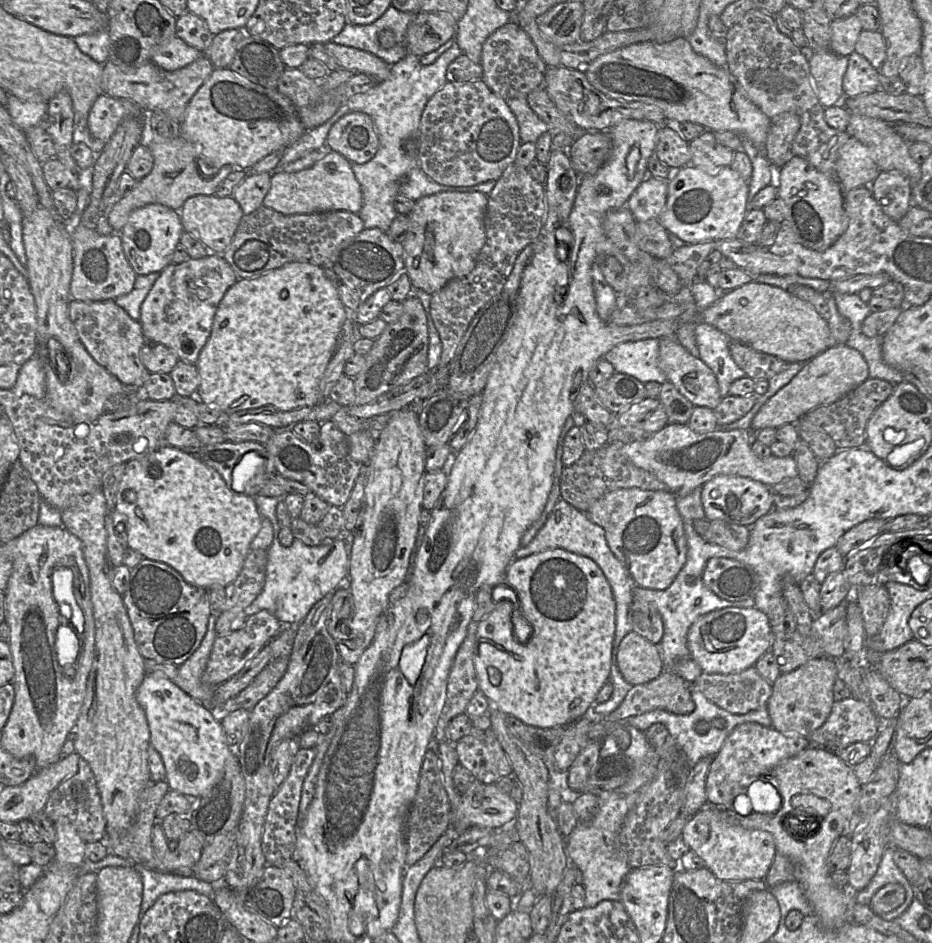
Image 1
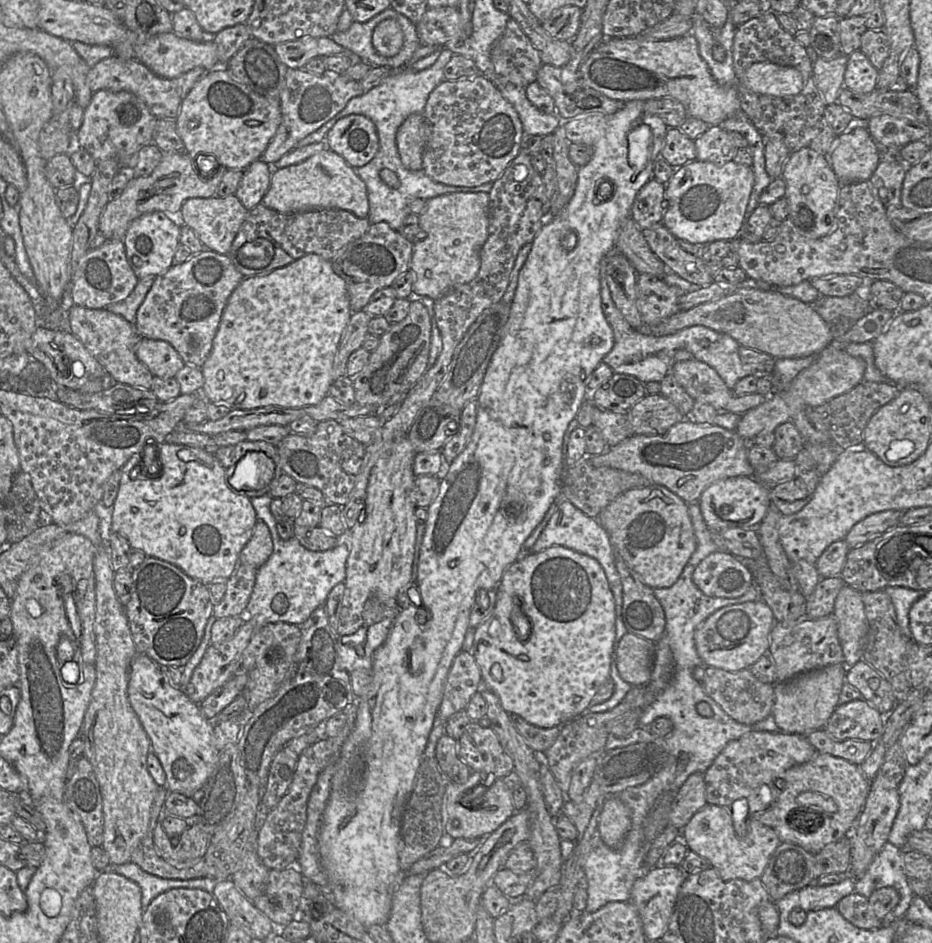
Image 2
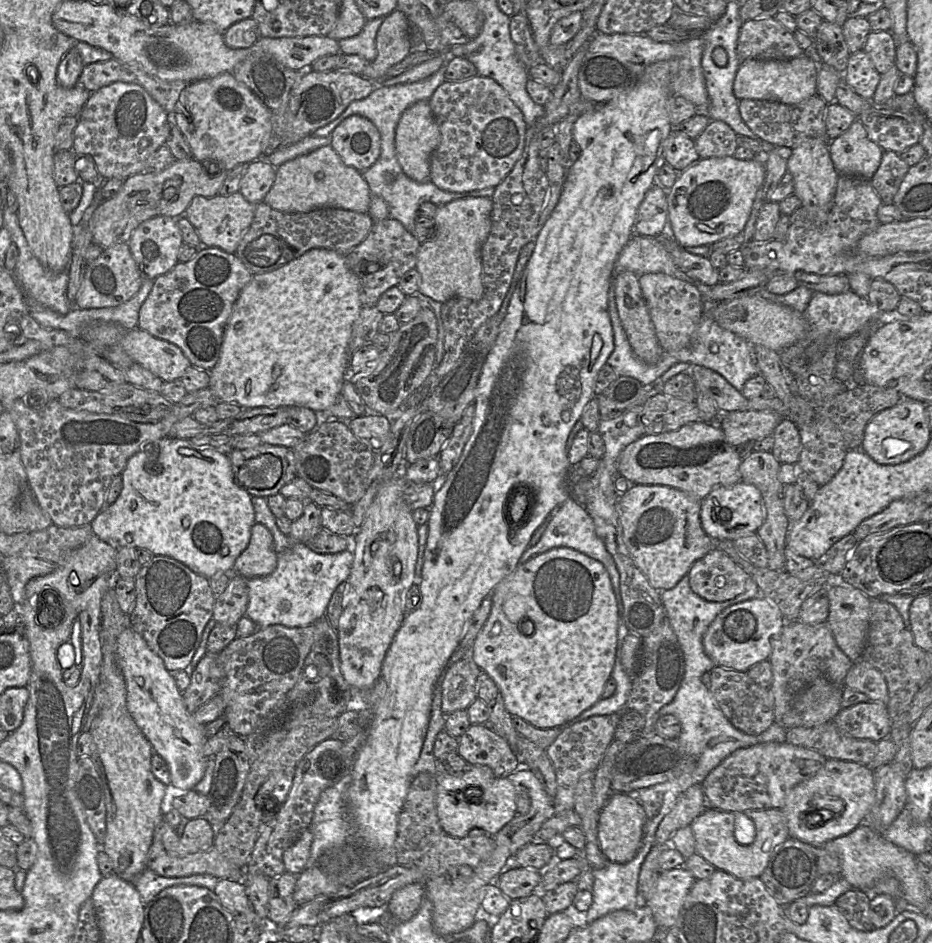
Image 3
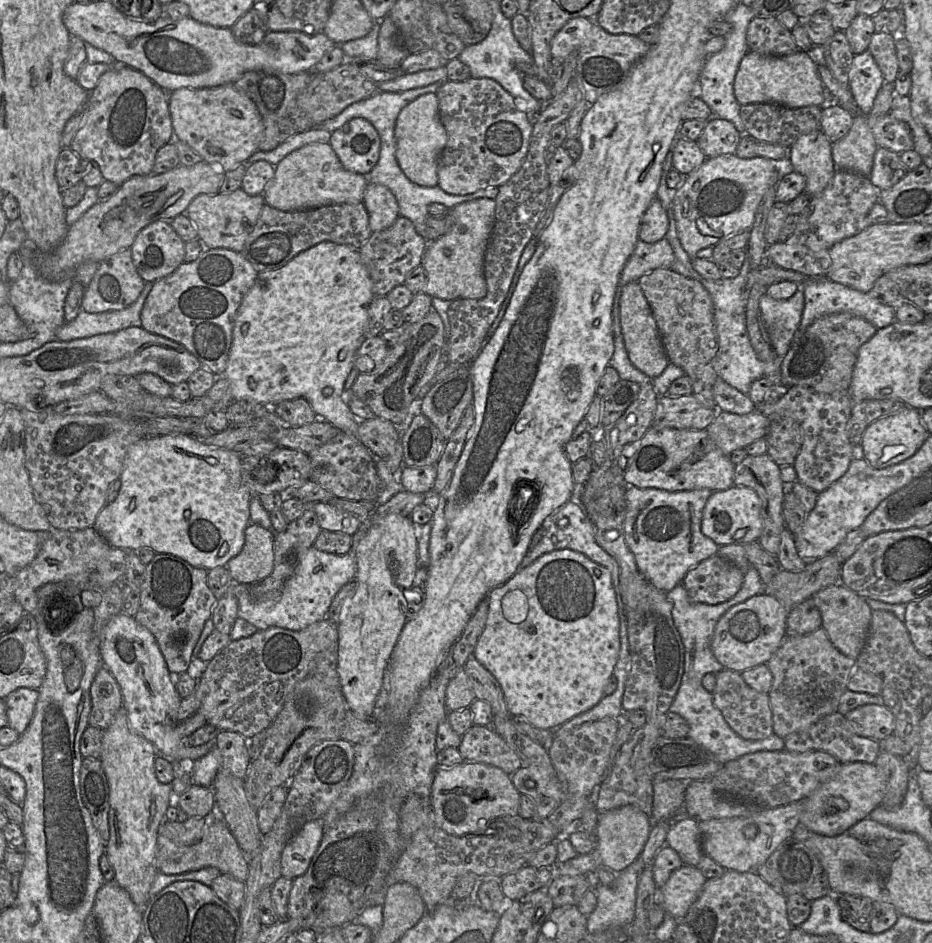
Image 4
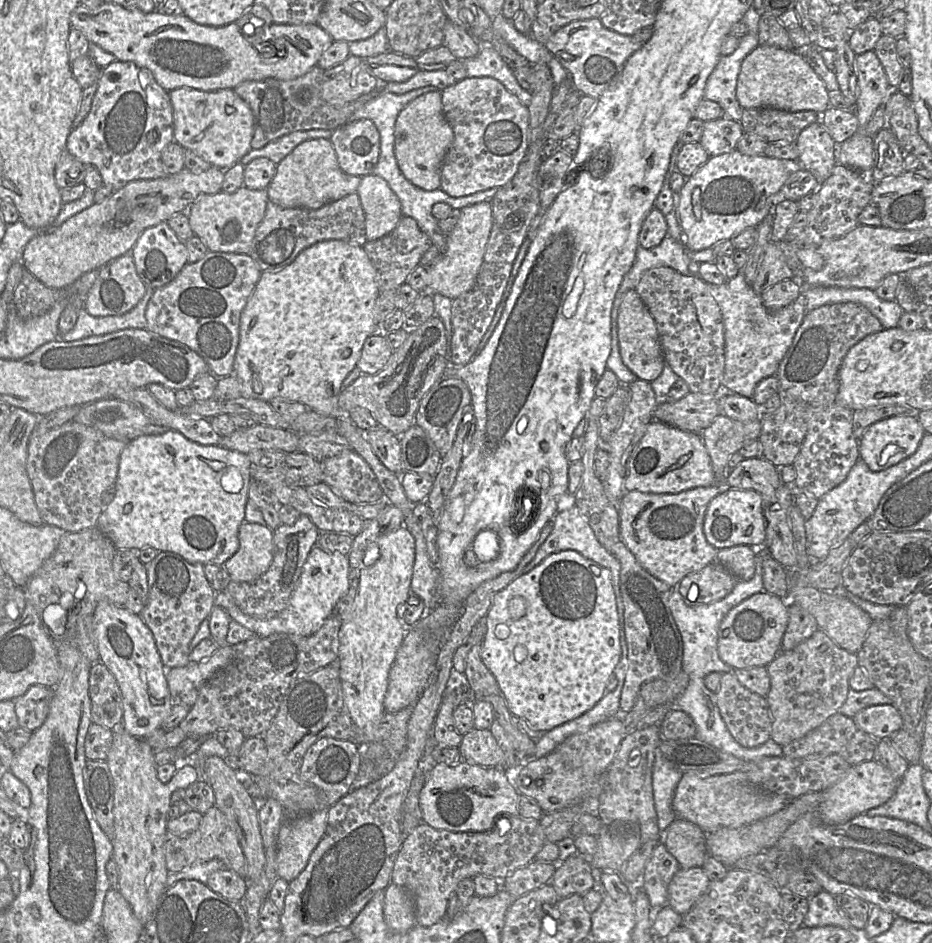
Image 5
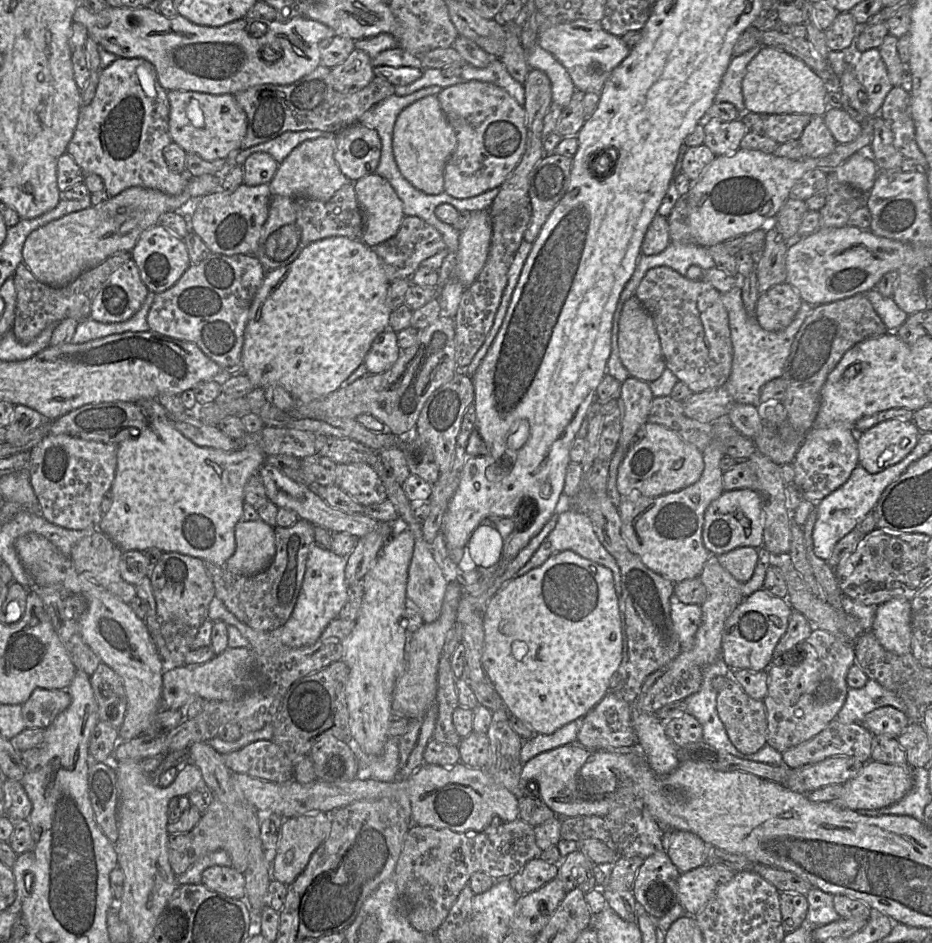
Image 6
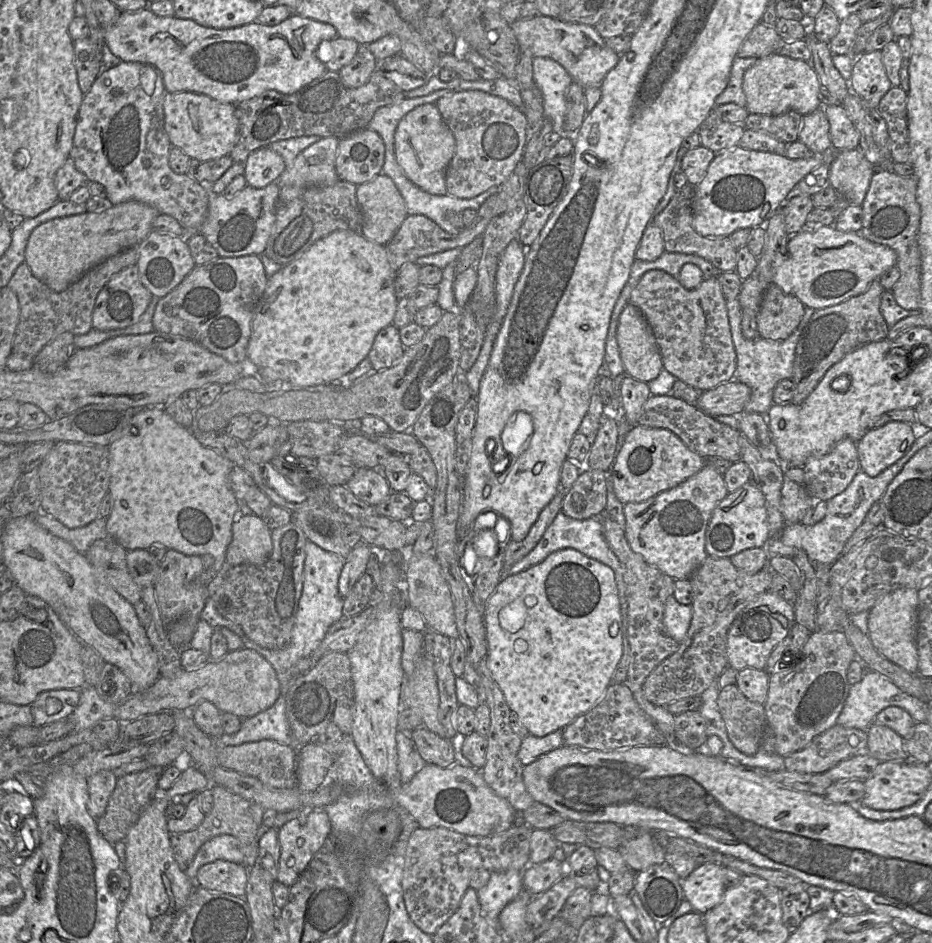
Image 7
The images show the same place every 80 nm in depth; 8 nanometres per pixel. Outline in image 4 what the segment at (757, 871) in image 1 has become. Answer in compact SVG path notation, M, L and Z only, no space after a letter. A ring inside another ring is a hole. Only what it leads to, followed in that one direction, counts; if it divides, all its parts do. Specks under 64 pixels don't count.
M803 800L776 808L759 809L748 817L699 821L703 853L726 870L741 873L755 871L782 843L793 837L794 830L800 821L802 809ZM748 825L754 825L757 828L757 834L752 839L747 839L744 835L744 829Z

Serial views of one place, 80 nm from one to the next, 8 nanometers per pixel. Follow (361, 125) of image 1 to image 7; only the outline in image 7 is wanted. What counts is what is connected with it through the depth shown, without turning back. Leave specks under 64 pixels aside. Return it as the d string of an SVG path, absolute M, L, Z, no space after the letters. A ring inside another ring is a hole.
M368 128L339 140L336 172L340 180L356 186L382 173L385 146L383 140Z

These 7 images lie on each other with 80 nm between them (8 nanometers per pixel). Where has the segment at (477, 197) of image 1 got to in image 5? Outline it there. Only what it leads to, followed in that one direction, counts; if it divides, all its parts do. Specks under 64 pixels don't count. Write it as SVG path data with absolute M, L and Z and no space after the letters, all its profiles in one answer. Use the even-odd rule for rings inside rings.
M480 202L462 208L456 226L450 234L446 235L445 251L428 268L430 272L430 283L427 292L440 293L454 300L472 290L484 258L491 229L491 202Z

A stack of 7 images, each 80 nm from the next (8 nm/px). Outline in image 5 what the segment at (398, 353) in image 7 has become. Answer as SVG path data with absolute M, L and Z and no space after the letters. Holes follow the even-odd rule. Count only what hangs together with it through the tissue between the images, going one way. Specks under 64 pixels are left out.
M374 333L365 340L356 366L362 374L376 374L387 365L393 352L385 333Z

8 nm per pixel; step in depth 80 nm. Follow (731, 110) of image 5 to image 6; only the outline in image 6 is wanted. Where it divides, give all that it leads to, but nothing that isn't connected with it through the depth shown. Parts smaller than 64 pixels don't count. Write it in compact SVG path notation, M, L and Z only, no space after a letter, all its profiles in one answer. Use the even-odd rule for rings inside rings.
M756 45L739 56L733 56L715 95L715 103L728 102L733 104L741 116L747 112L742 94L742 81L748 64L762 47L762 45Z

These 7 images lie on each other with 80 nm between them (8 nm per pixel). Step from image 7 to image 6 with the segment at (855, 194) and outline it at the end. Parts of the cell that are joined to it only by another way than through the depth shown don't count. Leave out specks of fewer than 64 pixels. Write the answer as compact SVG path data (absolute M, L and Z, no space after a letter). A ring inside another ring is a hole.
M870 146L862 147L842 164L834 168L838 181L852 185L868 194L879 174Z

